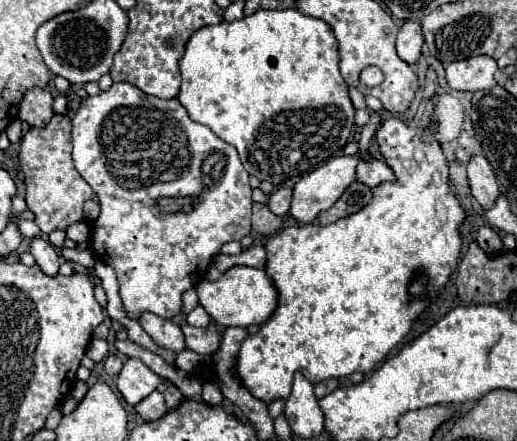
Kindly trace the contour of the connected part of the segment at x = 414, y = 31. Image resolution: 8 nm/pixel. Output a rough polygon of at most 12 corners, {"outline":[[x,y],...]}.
{"outline":[[407,20],[397,34],[397,54],[415,64],[423,46],[421,24]]}

